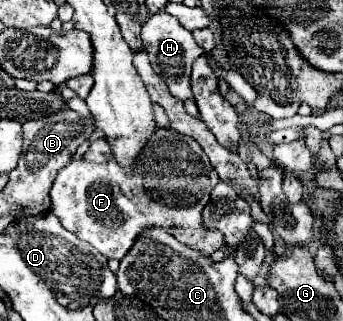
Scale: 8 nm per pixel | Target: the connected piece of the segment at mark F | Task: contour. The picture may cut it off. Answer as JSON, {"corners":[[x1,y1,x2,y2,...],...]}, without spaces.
{"corners":[[157,127,129,173,117,165,109,143,99,137,91,141,81,159,67,163,57,173,51,187,51,213,59,217,65,229,97,247,107,259,121,261,139,233,149,227,163,227,191,249,211,255,223,247,223,237,203,225,201,211,219,181,197,141,181,137,173,129]]}

